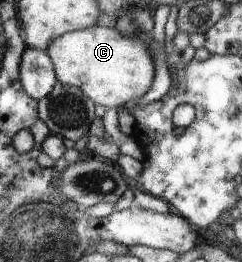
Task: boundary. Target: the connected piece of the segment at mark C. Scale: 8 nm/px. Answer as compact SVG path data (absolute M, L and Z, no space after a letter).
M94 26L65 33L49 45L46 53L52 60L57 79L65 84L79 87L95 105L104 105L108 108L122 106L133 98L140 98L148 93L154 79L153 55L145 41L136 34L125 34L116 28Z

